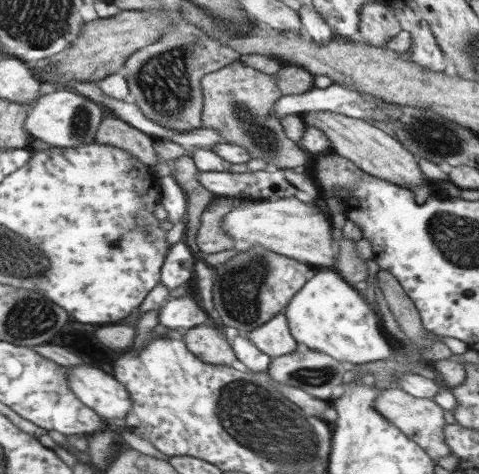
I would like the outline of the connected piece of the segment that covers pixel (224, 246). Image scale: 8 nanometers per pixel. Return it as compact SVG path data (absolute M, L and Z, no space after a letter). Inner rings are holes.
M216 197L209 203L201 214L198 231L194 234L194 243L204 254L218 253L236 247L235 240L223 231L224 216L234 207L239 207L243 203L256 203L256 200Z

